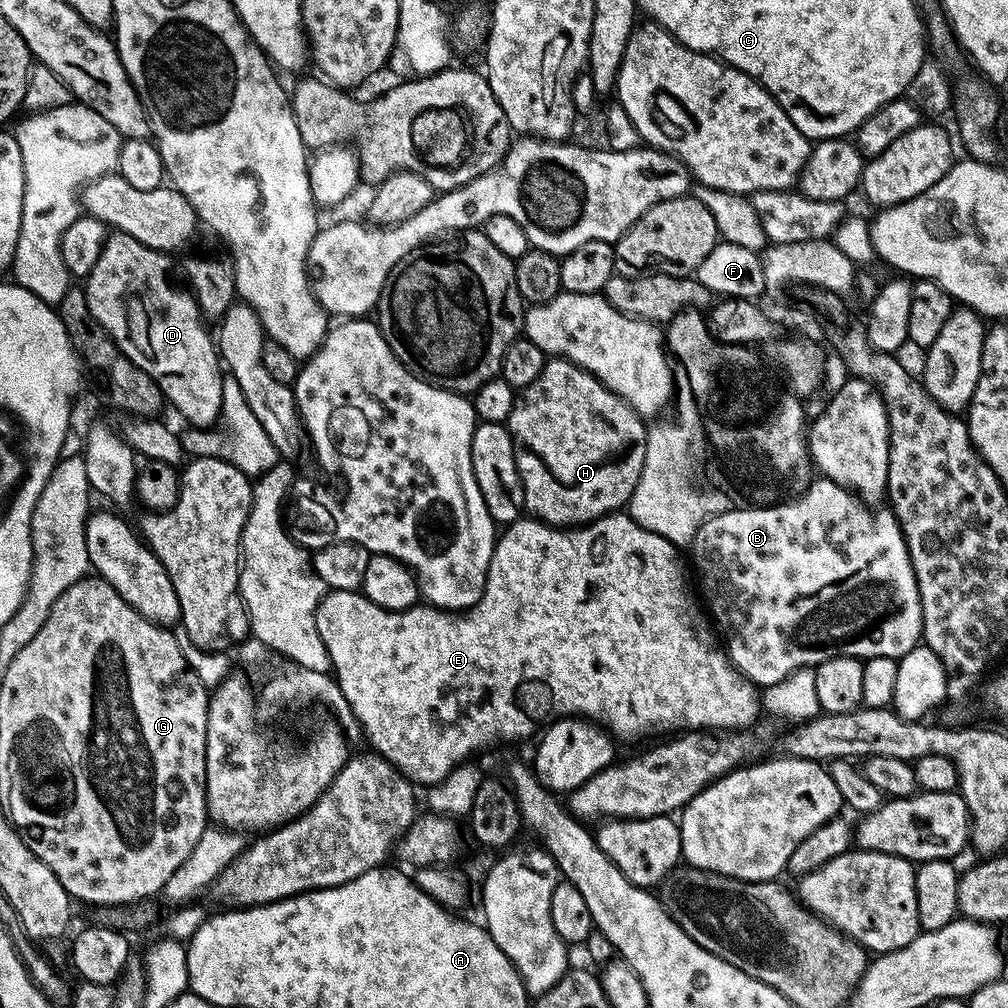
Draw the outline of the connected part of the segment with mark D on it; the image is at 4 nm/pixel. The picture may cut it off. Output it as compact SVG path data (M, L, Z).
M113 231L104 244L98 262L94 262L94 270L86 277L84 297L90 306L90 314L119 346L121 353L135 367L144 369L153 381L161 380L164 383L165 390L172 392L168 396L169 402L194 427L208 428L216 419L221 419L222 394L219 390L192 391L196 388L196 379L204 372L204 359L207 358L208 351L211 348L213 351L214 336L204 329L205 321L197 309L195 299L187 291L175 292L168 285L168 260L165 253L147 248L126 233Z

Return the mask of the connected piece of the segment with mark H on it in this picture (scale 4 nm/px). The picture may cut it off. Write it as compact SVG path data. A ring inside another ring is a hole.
M563 358L547 361L540 378L523 389L524 401L507 418L516 449L524 504L533 517L560 526L580 526L623 509L634 494L646 458L645 421L640 413L616 396L589 372Z

